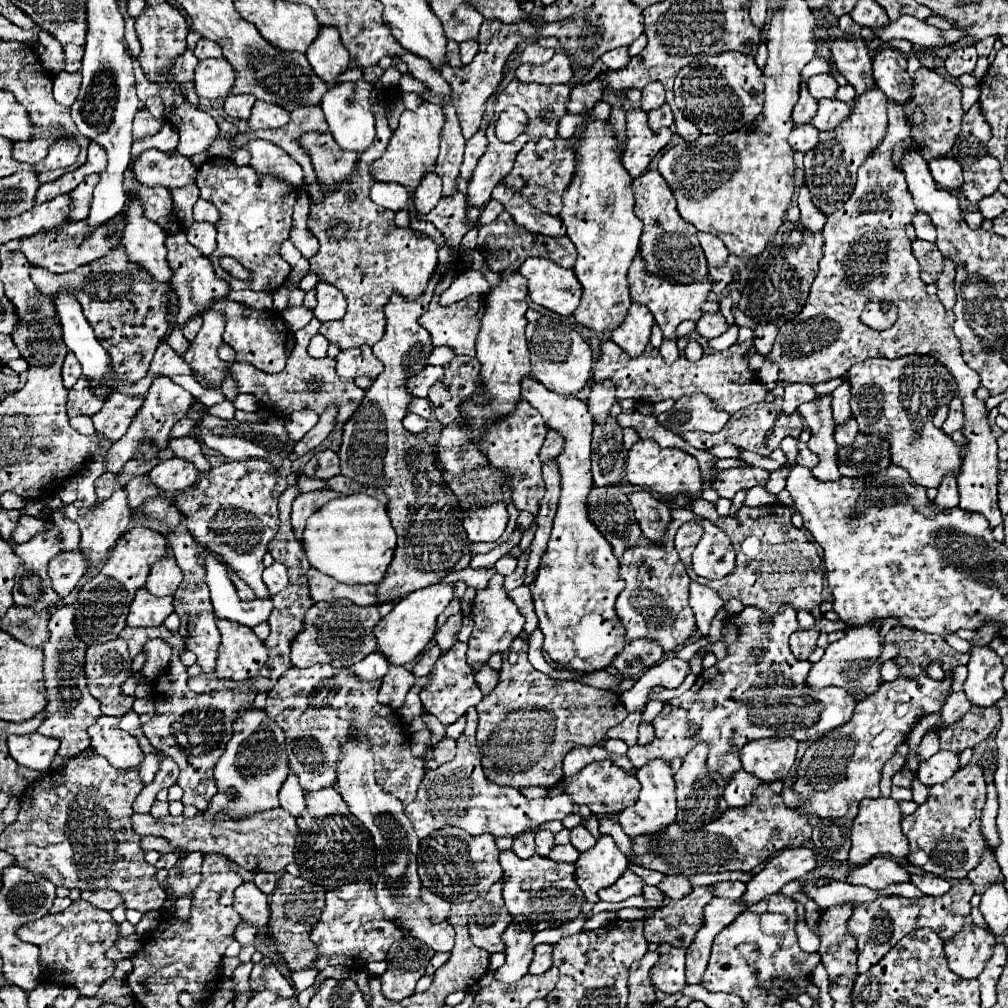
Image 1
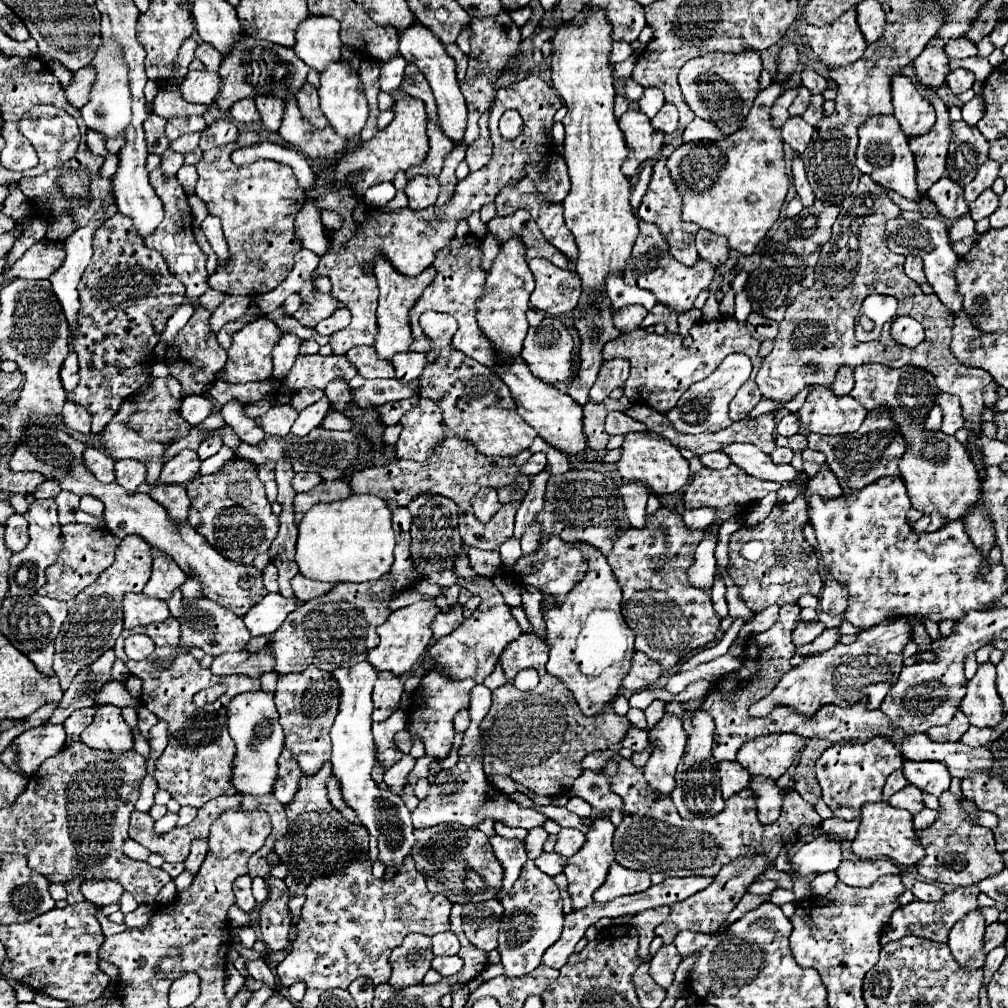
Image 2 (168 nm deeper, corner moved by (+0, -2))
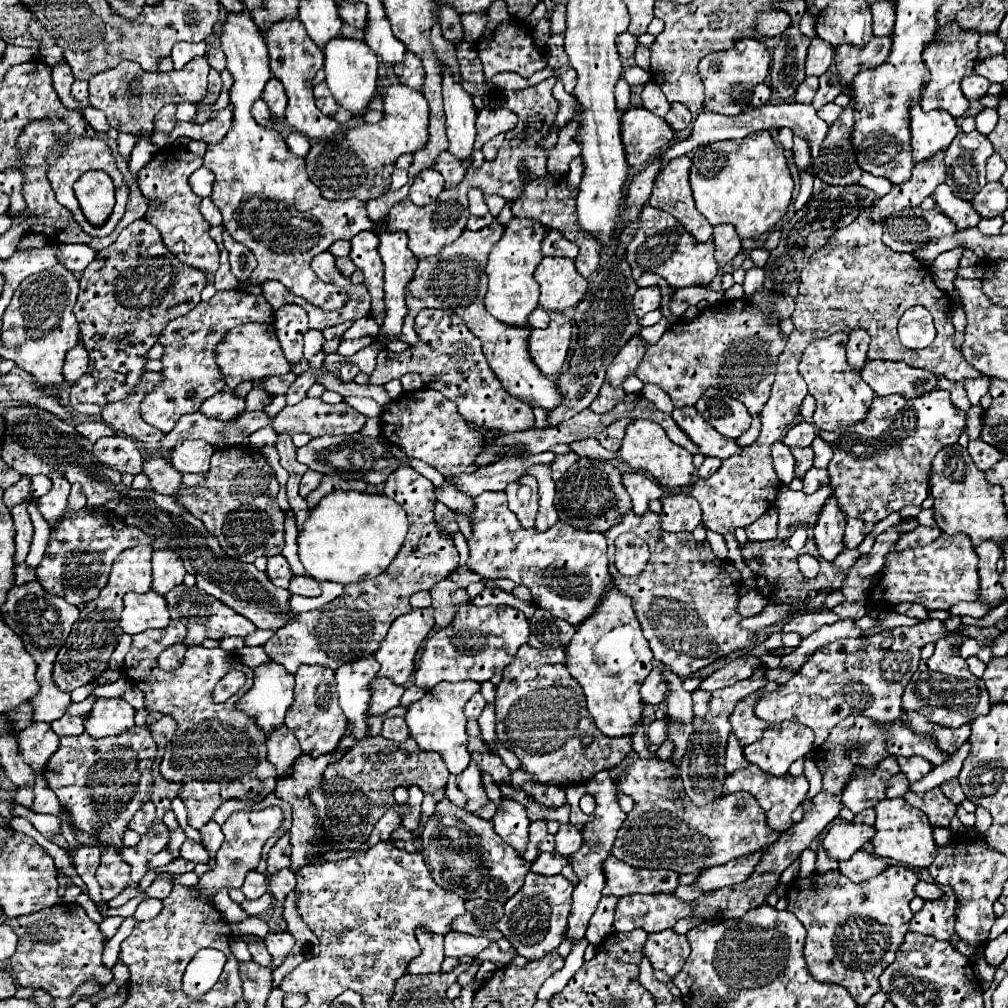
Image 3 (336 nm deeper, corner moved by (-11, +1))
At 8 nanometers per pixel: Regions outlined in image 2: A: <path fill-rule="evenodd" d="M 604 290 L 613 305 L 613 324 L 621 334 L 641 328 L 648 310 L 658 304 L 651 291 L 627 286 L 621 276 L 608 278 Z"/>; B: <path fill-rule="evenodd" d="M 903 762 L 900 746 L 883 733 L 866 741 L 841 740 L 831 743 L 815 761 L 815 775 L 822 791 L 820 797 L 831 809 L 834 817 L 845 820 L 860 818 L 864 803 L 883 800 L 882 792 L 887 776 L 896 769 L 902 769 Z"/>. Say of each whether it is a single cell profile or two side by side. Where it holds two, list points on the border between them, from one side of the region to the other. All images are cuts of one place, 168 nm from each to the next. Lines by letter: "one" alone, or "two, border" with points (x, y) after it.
A: two, border (648, 309), (642, 304), (631, 303), (613, 310)
B: one

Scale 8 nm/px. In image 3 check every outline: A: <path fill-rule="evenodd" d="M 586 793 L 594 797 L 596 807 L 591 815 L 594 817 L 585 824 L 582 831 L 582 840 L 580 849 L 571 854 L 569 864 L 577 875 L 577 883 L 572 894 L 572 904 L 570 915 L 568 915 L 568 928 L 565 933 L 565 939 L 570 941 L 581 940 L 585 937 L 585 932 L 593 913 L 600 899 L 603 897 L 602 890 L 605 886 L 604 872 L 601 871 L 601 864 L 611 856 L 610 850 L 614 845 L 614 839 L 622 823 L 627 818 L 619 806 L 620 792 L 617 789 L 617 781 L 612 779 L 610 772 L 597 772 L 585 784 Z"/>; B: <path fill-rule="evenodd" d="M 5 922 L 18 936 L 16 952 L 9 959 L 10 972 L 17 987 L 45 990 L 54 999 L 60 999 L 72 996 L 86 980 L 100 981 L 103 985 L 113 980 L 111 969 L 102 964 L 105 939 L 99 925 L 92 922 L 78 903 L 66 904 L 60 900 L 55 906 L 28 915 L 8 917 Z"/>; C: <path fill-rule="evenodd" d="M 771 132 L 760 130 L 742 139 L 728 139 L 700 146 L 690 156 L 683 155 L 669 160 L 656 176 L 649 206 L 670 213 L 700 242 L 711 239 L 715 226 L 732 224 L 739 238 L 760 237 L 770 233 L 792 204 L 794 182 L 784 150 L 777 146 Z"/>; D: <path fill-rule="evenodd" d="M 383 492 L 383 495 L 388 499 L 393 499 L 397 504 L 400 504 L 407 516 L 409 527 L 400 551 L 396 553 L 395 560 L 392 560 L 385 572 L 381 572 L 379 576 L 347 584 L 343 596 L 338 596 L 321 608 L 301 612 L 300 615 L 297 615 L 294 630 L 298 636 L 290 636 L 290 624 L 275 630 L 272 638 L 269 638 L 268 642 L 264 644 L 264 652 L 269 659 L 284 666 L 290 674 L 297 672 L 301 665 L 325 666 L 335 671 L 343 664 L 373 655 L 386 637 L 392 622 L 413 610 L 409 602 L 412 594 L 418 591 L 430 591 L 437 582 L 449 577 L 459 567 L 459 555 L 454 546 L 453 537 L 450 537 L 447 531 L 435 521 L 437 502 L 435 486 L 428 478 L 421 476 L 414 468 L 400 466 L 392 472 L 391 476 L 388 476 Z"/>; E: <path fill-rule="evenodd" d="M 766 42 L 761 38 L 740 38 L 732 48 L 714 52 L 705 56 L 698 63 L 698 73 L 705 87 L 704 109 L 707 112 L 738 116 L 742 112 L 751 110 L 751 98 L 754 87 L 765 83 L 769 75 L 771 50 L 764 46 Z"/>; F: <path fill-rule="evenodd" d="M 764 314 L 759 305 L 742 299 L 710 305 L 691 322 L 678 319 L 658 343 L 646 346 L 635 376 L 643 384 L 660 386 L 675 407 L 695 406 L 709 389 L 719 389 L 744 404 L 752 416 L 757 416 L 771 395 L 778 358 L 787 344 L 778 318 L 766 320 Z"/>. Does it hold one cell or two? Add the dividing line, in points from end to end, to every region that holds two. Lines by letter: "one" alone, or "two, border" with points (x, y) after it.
A: one
B: one
C: two, border (690, 156), (691, 163), (688, 170), (688, 181), (693, 202), (697, 211), (713, 227)
D: one
E: one
F: one

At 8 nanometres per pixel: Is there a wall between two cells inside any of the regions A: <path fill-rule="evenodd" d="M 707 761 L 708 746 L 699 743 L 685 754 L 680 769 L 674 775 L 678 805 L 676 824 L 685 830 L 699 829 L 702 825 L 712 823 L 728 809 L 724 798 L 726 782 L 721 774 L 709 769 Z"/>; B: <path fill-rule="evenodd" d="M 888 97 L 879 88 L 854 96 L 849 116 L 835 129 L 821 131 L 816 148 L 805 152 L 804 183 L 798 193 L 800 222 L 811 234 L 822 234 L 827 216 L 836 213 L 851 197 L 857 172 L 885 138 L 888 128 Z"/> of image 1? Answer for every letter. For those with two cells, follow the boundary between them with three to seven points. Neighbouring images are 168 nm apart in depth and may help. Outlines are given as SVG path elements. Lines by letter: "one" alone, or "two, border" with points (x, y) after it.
A: one
B: two, border (804, 182), (812, 202), (826, 216)

